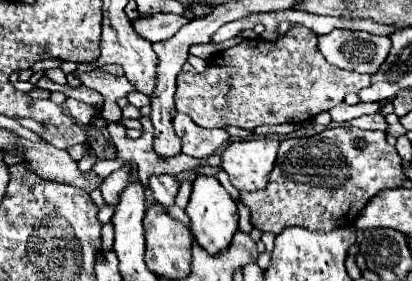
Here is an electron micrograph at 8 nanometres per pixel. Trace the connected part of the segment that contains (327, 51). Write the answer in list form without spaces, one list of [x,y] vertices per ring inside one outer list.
[[[333,30],[325,36],[319,36],[319,50],[327,62],[337,68],[375,74],[391,50],[391,40],[389,36],[369,32]]]

